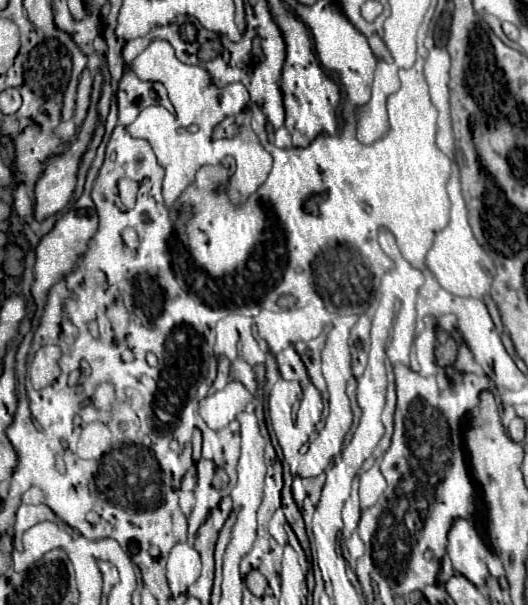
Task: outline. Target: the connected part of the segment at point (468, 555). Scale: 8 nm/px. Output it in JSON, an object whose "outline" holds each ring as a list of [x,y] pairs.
{"outline":[[[456,520],[448,532],[448,556],[458,574],[466,576],[474,586],[484,586],[488,572],[488,548],[480,540],[474,524]]]}

